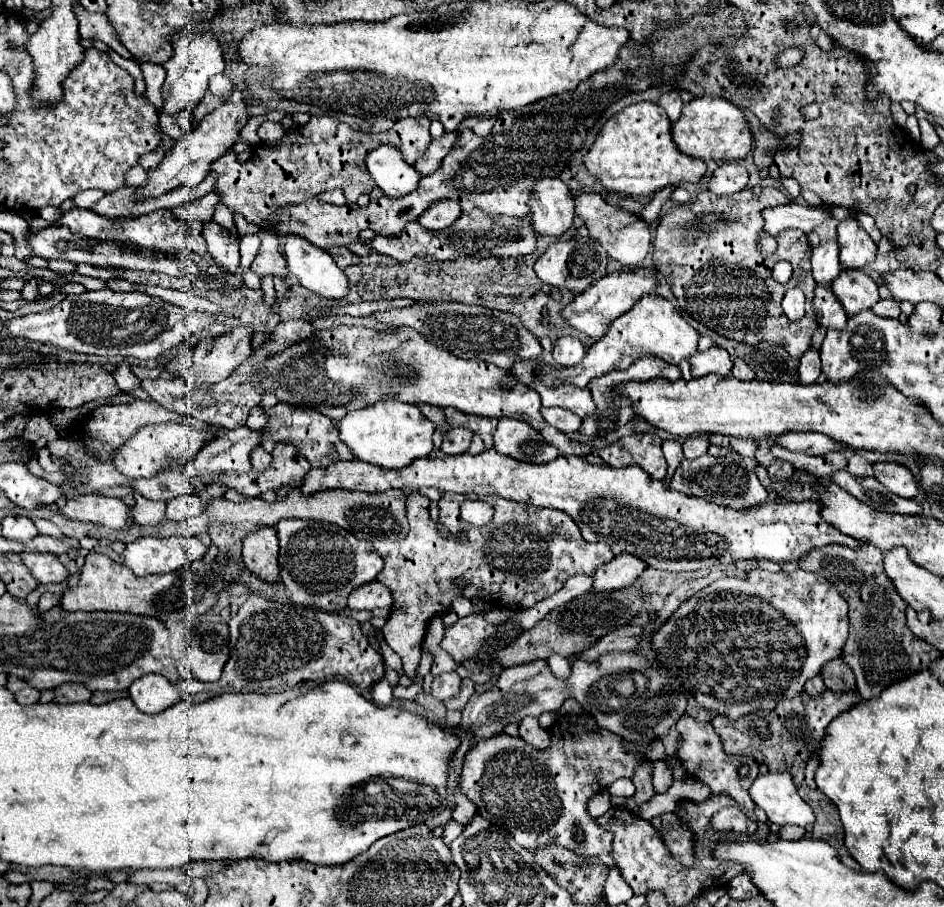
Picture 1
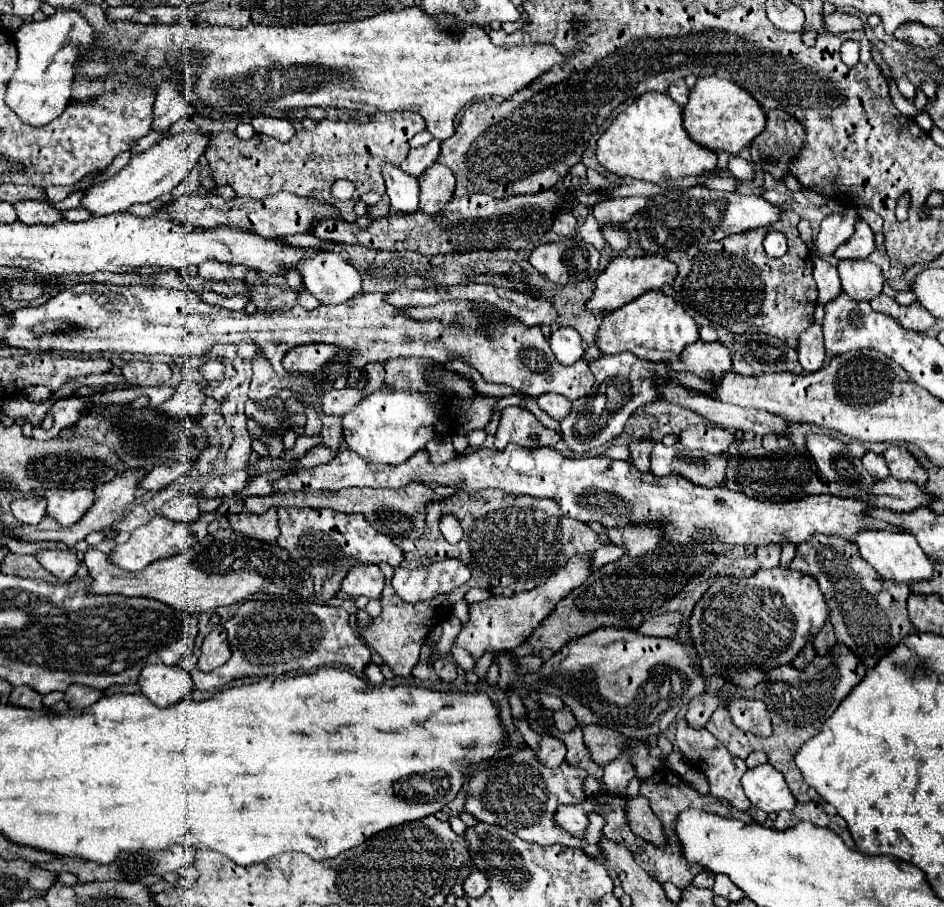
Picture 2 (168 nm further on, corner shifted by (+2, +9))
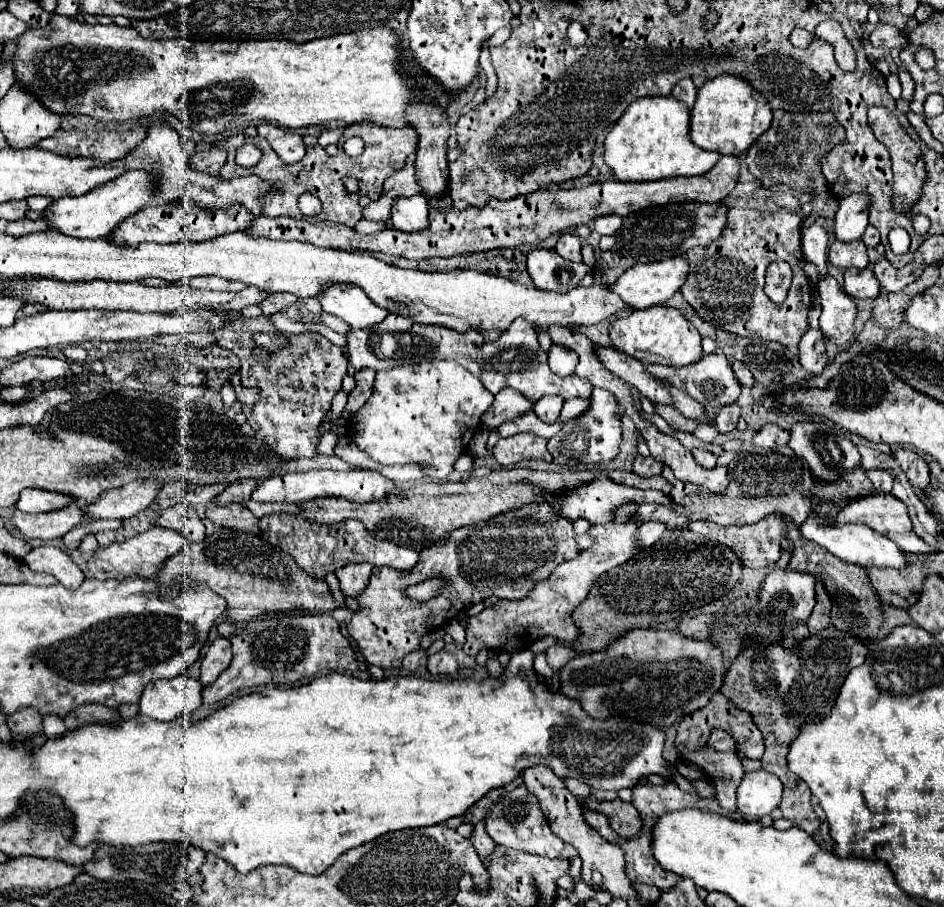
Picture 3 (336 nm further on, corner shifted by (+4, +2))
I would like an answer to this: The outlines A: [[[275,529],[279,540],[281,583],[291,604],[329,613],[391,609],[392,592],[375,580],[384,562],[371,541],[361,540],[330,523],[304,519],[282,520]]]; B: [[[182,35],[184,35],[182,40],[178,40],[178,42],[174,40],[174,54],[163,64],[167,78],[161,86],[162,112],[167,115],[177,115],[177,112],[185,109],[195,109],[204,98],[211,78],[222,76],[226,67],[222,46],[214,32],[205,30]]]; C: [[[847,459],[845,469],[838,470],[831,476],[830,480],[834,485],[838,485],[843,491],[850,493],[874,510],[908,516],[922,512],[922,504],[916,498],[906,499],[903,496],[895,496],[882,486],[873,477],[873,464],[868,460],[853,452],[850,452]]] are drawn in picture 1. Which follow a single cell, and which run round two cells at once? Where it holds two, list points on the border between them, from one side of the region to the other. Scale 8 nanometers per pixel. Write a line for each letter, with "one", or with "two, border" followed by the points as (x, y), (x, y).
A: two, border (374, 580), (372, 579), (359, 585), (347, 596), (346, 607), (348, 609)
B: one
C: two, border (844, 471), (855, 476), (872, 477)

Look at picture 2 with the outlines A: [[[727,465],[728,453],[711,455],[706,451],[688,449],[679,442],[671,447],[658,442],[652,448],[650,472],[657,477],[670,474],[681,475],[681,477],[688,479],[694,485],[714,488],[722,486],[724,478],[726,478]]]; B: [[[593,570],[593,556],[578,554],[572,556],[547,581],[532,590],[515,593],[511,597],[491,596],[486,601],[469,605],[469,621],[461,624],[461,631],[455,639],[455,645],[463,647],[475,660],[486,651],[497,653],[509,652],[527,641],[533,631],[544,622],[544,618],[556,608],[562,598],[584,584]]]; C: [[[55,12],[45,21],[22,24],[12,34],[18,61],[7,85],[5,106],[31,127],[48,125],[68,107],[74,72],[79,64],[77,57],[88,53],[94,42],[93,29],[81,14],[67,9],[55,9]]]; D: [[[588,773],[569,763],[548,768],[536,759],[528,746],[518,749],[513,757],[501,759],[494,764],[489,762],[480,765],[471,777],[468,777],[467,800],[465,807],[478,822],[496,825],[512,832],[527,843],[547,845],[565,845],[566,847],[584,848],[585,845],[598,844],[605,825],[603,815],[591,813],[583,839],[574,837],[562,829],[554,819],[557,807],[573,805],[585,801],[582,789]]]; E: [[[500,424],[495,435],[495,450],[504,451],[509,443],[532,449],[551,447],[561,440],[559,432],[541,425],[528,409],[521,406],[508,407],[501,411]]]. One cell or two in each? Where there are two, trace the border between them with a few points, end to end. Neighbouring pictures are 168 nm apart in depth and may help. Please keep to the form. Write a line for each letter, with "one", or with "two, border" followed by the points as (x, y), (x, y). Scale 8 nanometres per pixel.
A: one
B: one
C: one
D: one
E: one

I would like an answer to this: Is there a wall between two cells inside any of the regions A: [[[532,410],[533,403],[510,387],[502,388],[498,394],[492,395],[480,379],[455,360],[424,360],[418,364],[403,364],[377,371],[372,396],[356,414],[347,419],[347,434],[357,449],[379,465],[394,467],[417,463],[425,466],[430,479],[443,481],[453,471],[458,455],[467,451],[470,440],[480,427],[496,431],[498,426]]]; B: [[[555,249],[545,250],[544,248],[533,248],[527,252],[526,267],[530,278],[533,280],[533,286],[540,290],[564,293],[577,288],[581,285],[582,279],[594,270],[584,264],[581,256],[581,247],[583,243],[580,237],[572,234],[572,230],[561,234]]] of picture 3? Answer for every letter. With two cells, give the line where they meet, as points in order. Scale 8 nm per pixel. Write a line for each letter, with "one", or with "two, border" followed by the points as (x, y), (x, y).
A: two, border (494, 395), (490, 404), (480, 416), (481, 426)
B: two, border (555, 248), (560, 255), (567, 259), (582, 261)

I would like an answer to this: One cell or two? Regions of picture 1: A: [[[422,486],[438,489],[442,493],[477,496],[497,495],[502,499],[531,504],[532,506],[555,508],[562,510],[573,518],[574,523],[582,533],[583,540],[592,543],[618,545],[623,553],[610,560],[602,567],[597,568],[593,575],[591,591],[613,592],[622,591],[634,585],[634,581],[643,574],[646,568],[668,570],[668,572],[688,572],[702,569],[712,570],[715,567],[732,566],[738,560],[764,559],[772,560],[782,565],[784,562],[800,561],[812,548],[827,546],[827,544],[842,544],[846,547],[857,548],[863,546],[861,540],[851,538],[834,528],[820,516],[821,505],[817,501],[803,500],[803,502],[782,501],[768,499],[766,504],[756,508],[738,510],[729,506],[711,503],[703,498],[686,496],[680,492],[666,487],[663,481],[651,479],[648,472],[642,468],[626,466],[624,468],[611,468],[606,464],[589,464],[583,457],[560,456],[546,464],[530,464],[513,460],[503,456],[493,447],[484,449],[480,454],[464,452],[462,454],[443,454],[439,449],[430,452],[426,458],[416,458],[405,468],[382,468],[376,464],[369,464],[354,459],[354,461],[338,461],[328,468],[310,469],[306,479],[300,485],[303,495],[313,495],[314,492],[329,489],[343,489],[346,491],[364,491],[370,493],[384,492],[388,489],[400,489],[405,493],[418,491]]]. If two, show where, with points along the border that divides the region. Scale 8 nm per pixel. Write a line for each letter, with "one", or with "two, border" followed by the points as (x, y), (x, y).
A: two, border (623, 551), (629, 552), (641, 559), (646, 567)

